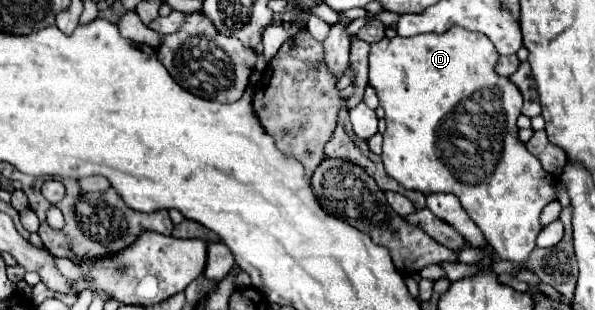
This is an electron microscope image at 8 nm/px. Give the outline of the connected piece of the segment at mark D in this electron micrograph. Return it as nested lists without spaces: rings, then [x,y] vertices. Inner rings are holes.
[[[454,26],[450,30],[446,30],[444,34],[418,34],[418,36],[410,36],[410,38],[402,38],[402,36],[394,36],[394,38],[382,38],[378,42],[372,44],[372,50],[370,50],[370,84],[376,88],[376,94],[378,94],[378,100],[380,104],[384,106],[386,110],[386,130],[383,134],[382,144],[382,162],[384,162],[384,168],[388,172],[388,176],[392,176],[394,180],[398,180],[404,188],[410,188],[410,190],[420,190],[424,194],[430,194],[430,192],[454,192],[460,202],[462,202],[462,208],[468,212],[468,216],[476,222],[476,226],[482,230],[486,242],[492,246],[492,250],[496,252],[498,258],[502,260],[510,260],[514,262],[514,266],[518,266],[518,272],[516,272],[516,278],[526,282],[534,292],[542,292],[538,288],[538,278],[534,276],[534,272],[526,272],[526,268],[522,268],[522,264],[526,264],[530,252],[536,248],[536,236],[540,232],[540,212],[542,208],[558,198],[558,192],[556,192],[556,178],[550,176],[546,170],[542,170],[540,162],[526,150],[524,142],[520,142],[518,138],[518,126],[516,126],[516,118],[522,114],[522,94],[518,92],[516,84],[508,78],[508,76],[498,76],[494,72],[496,68],[496,62],[498,62],[498,52],[494,48],[494,44],[490,42],[488,36],[480,34],[480,32],[470,32],[470,30],[464,30],[460,26]]]

